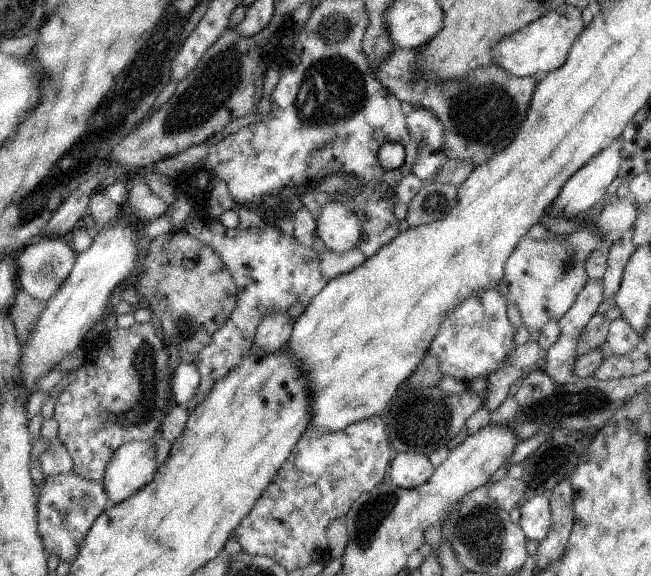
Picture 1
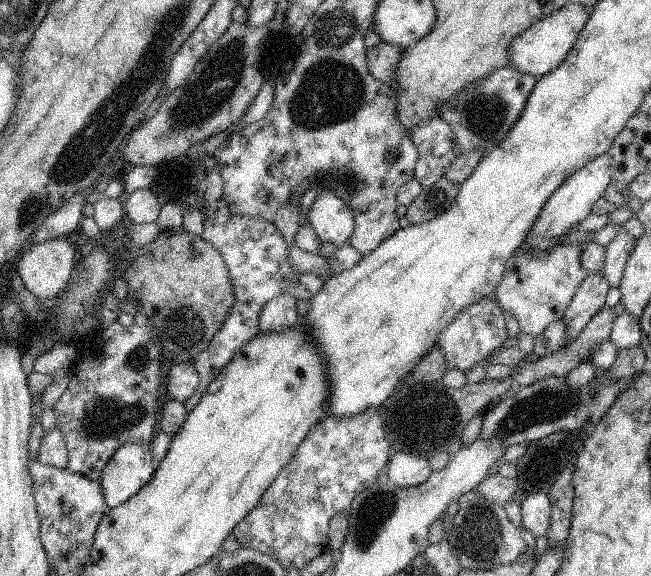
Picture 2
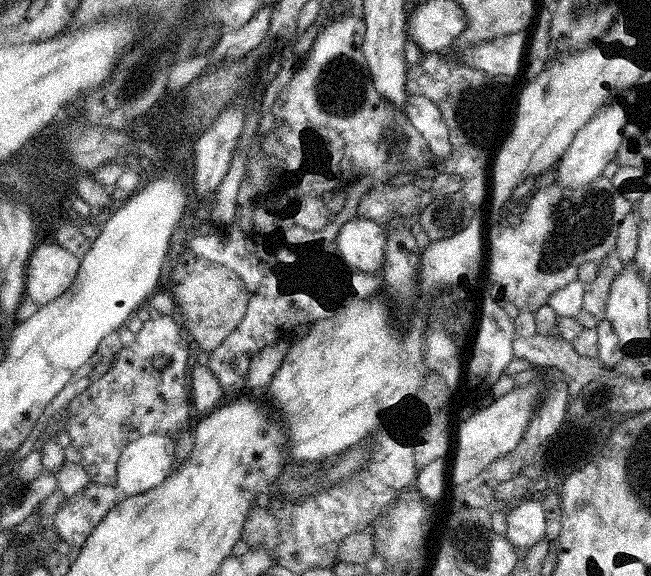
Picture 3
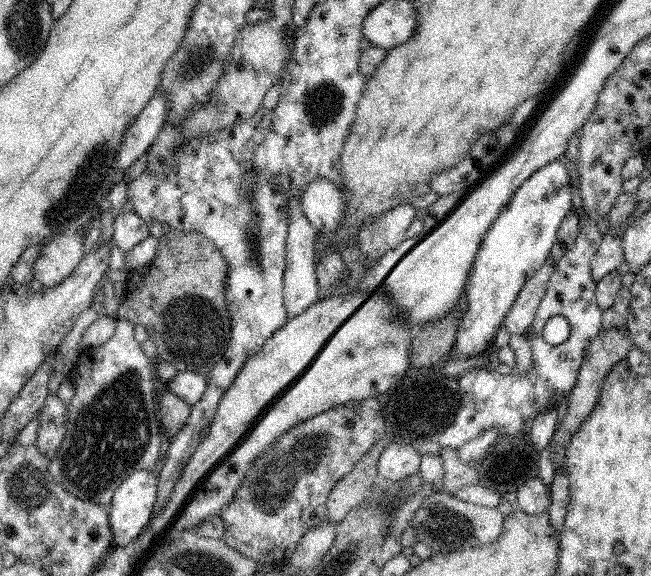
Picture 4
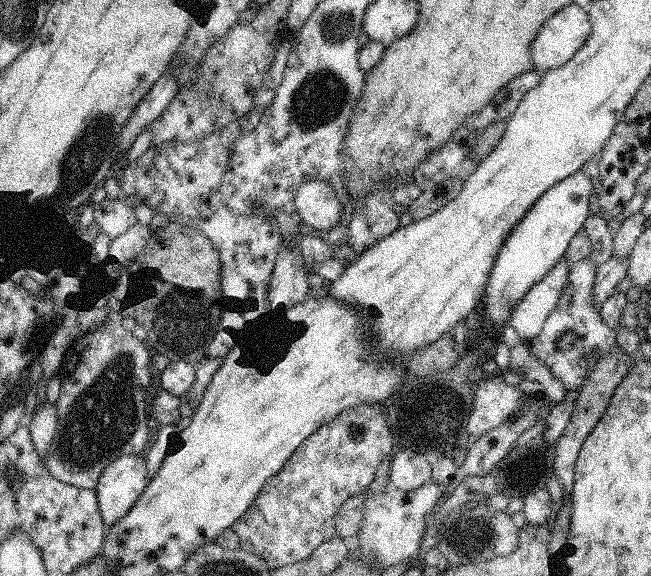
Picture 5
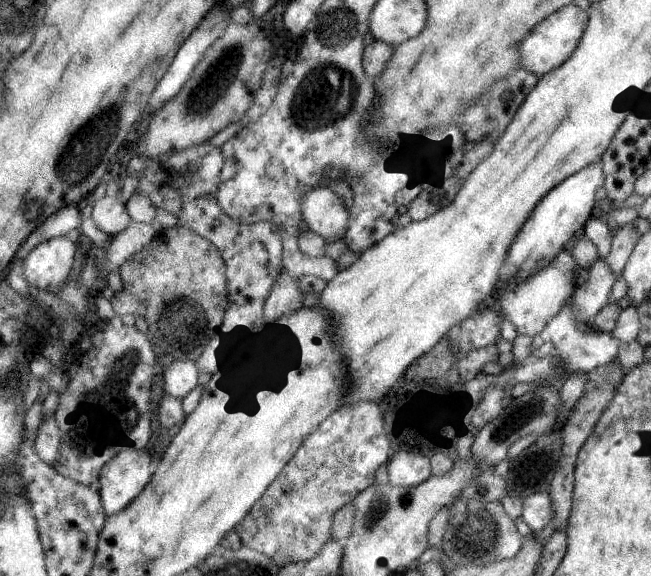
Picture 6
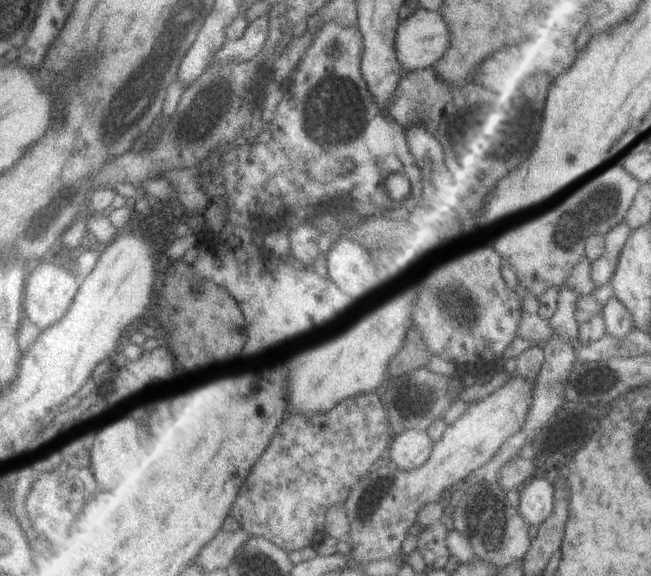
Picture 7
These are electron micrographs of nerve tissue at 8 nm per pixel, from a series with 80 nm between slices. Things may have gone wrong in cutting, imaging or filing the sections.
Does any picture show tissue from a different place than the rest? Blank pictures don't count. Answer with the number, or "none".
none

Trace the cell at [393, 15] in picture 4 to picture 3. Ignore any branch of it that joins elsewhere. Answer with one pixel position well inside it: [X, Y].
[436, 24]

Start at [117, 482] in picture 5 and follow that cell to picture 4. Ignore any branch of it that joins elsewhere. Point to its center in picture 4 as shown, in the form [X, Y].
[134, 508]

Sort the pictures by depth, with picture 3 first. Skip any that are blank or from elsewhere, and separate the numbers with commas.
3, 7, 1, 2, 6, 5, 4

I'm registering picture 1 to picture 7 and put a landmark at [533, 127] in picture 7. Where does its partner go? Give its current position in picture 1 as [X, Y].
[521, 121]

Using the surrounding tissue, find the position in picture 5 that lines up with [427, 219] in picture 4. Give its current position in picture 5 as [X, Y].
[418, 212]

